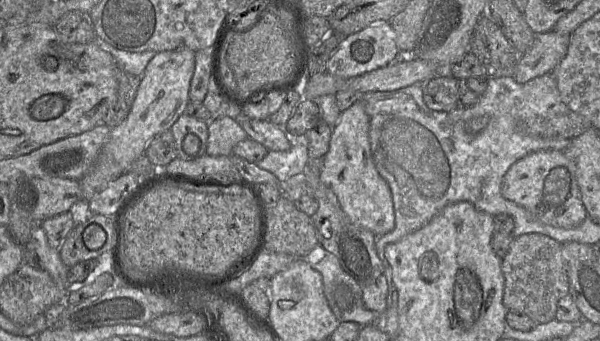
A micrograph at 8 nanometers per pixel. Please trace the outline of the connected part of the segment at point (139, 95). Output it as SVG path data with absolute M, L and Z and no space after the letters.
M179 48L171 51L157 52L150 60L140 77L140 84L127 118L118 126L111 128L110 137L101 149L91 169L79 180L82 202L90 201L96 194L106 188L109 182L129 171L133 163L144 155L151 140L158 134L169 130L184 113L189 103L189 88L195 68L195 51Z

